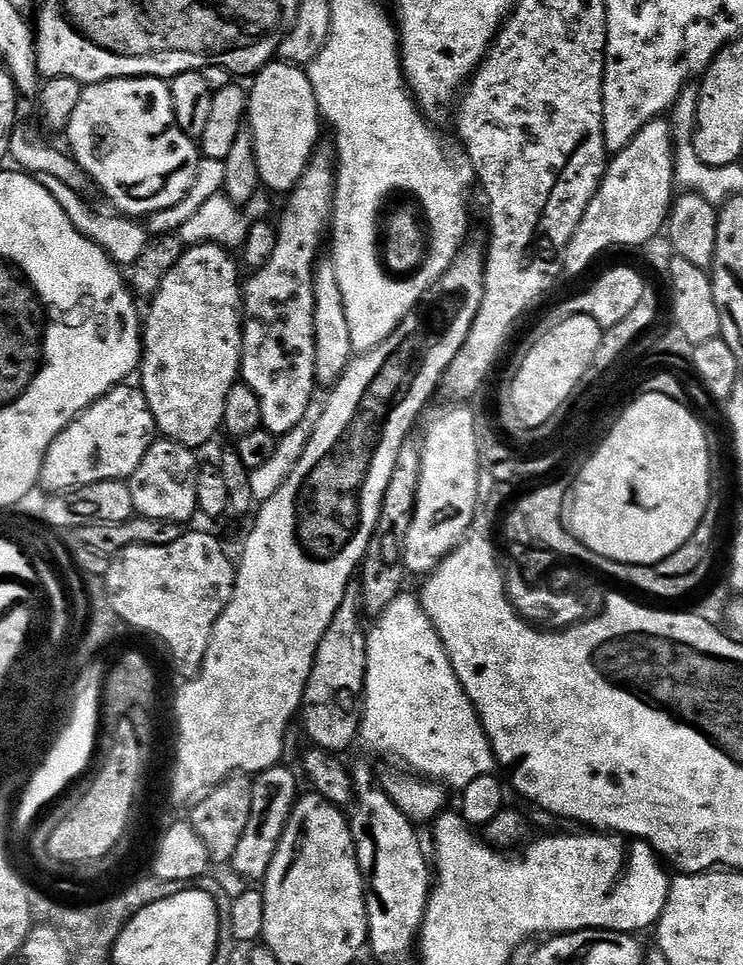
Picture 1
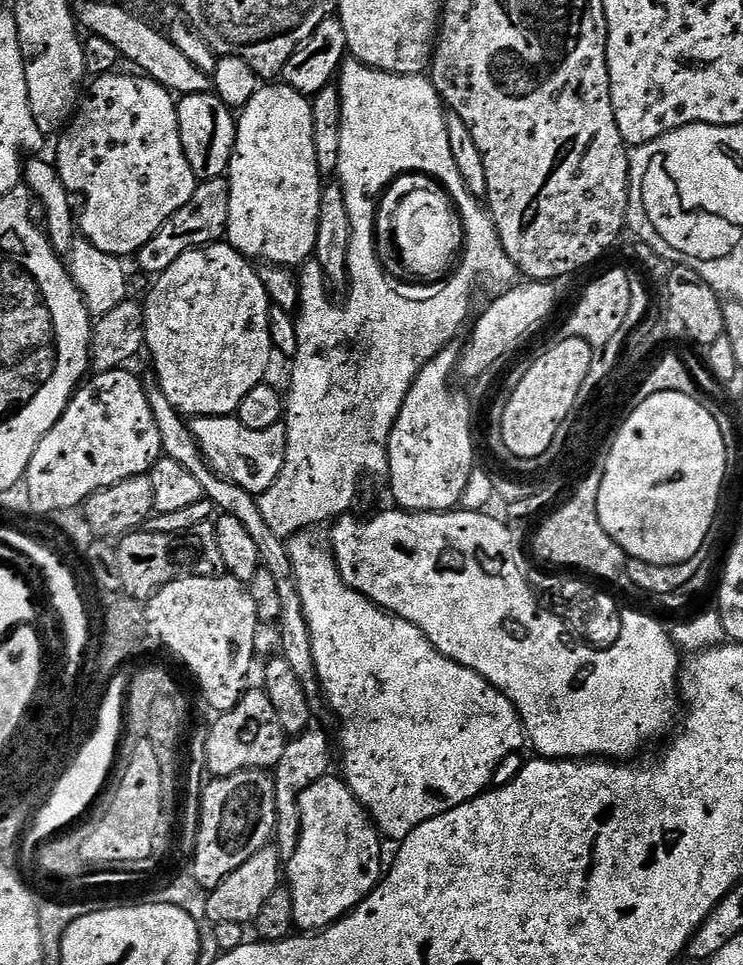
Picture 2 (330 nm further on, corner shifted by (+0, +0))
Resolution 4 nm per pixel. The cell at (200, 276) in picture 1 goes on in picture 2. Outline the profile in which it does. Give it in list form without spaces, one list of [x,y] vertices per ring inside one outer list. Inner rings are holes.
[[[227,242],[195,248],[174,266],[159,273],[148,292],[144,305],[144,342],[152,355],[156,381],[162,394],[170,398],[170,406],[188,418],[218,416],[228,418],[239,413],[242,398],[254,390],[267,376],[274,349],[270,338],[270,301],[262,286],[259,271],[246,257]]]

